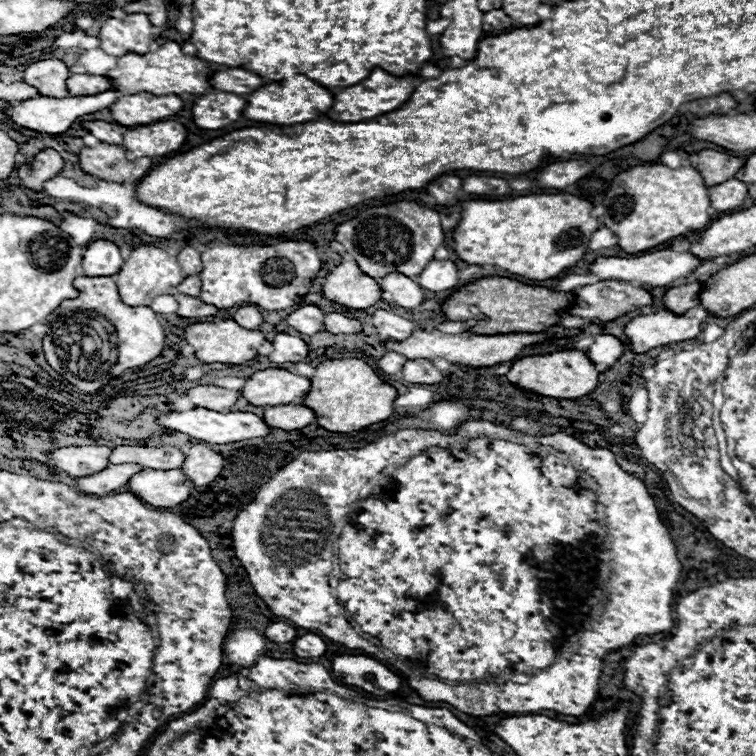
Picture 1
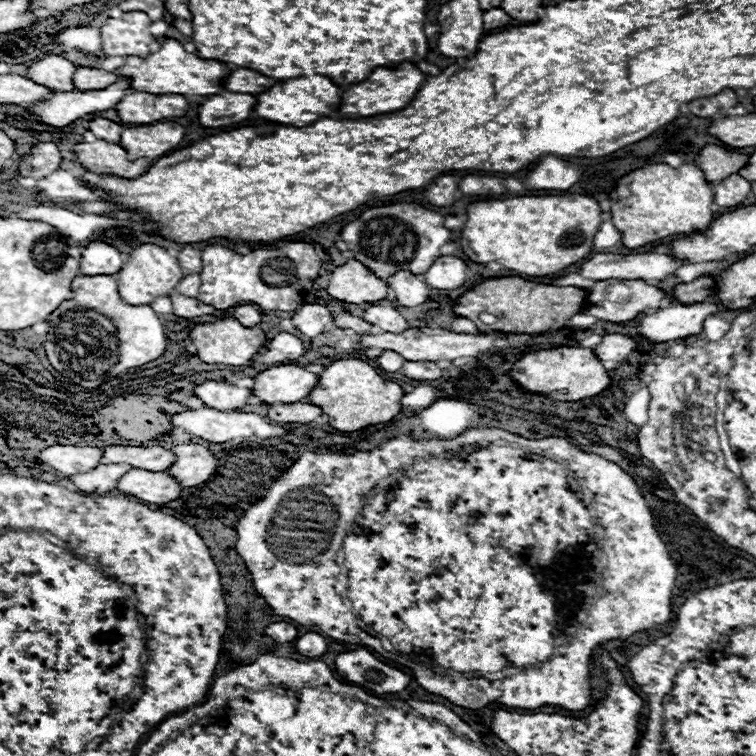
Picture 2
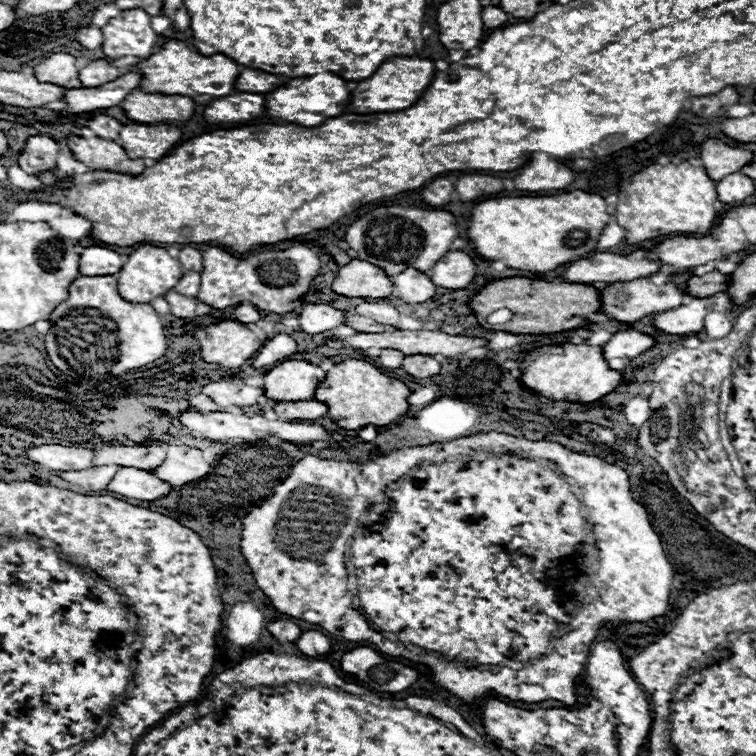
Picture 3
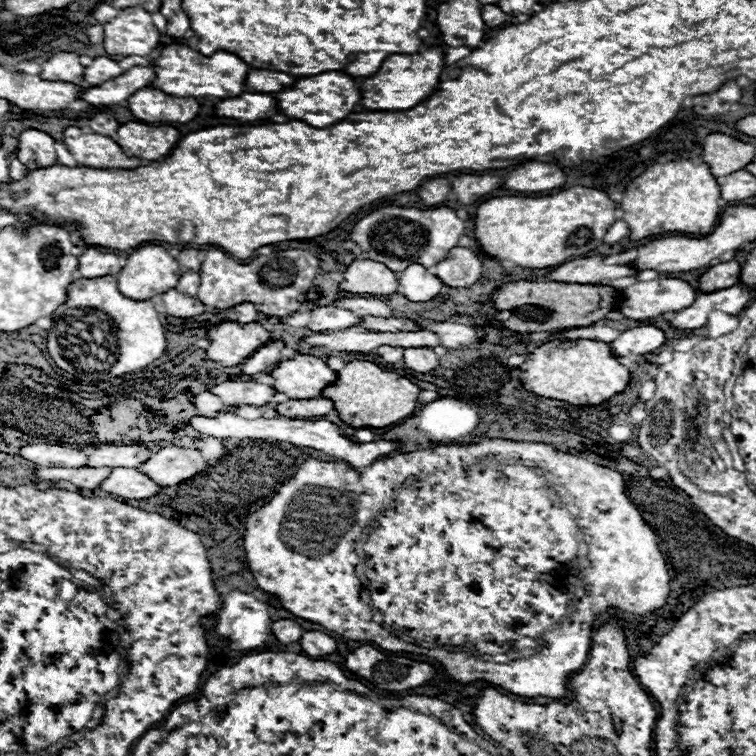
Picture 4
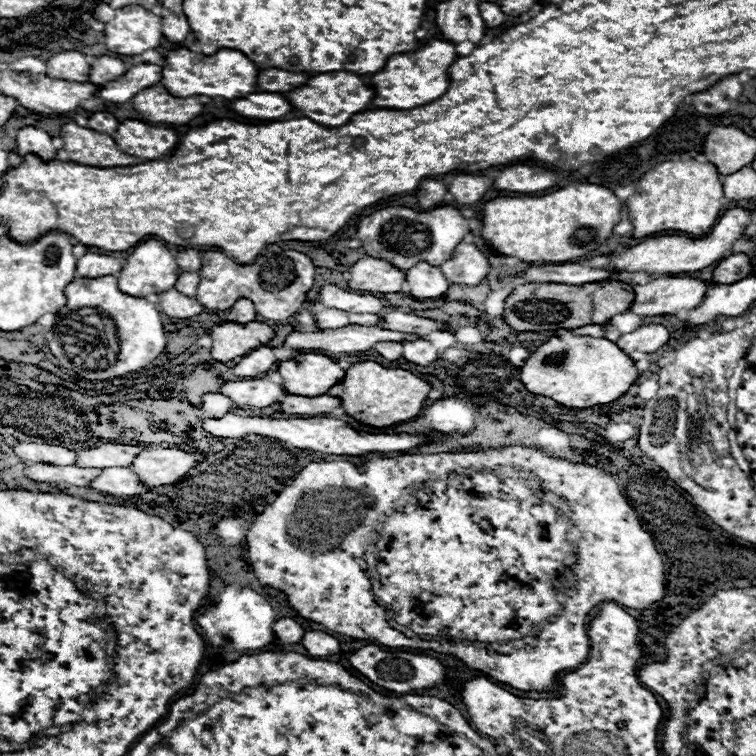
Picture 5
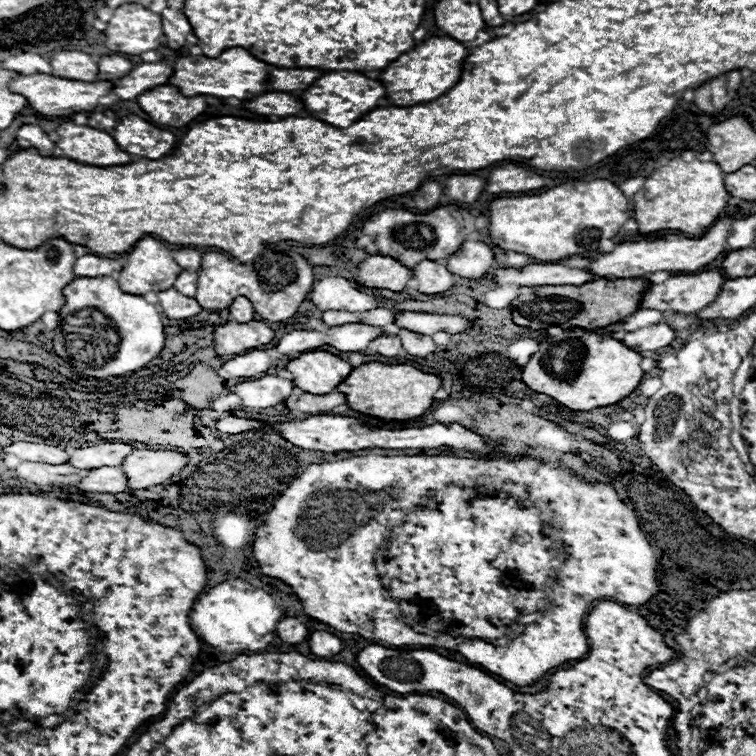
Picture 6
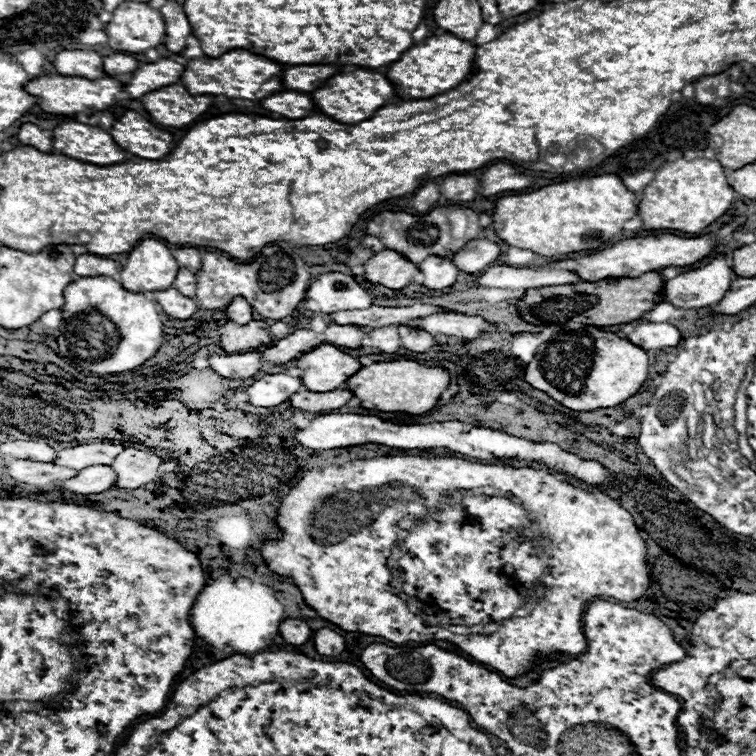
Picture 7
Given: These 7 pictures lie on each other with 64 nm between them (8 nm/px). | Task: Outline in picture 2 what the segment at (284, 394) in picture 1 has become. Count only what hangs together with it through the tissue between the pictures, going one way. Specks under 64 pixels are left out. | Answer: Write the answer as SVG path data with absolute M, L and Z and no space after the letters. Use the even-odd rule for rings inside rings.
M274 366L254 376L252 396L258 396L264 404L280 402L304 402L318 382L318 374L306 372L300 366ZM210 380L196 386L194 396L214 410L236 410L246 404L246 400L250 398L250 390Z

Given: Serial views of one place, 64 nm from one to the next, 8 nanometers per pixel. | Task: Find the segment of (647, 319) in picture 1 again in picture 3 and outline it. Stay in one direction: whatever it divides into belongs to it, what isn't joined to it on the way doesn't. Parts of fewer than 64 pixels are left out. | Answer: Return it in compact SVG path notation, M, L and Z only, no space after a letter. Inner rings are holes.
M726 292L714 294L710 298L690 298L682 306L674 310L666 310L660 314L654 314L652 326L656 328L658 334L668 334L668 336L684 336L690 332L700 332L704 326L704 318L708 312L728 312L732 310L734 304L726 296Z

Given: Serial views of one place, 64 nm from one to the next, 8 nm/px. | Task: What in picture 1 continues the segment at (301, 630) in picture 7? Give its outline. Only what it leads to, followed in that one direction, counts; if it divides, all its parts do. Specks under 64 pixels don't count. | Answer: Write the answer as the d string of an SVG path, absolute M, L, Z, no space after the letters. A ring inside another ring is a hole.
M274 622L266 628L264 636L276 644L284 644L284 642L292 642L296 638L296 630L290 624L284 622Z

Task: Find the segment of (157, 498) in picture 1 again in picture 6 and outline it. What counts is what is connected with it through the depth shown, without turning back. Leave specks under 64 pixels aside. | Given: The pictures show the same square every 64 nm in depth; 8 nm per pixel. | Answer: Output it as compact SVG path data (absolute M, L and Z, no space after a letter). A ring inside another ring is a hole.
M102 466L92 470L80 484L80 490L84 492L102 492L102 494L120 494L120 492L130 492L132 488L128 486L128 476L122 468L116 466Z

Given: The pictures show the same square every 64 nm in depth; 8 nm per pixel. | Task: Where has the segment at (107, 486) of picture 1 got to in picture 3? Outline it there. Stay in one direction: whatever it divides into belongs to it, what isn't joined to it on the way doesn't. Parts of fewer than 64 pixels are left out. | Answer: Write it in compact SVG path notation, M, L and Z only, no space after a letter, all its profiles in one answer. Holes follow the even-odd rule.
M109 465L109 466L94 466L88 470L78 470L78 472L58 472L60 478L78 484L82 490L86 492L102 492L106 490L106 486L110 484L110 480L116 476L116 472L122 466Z

